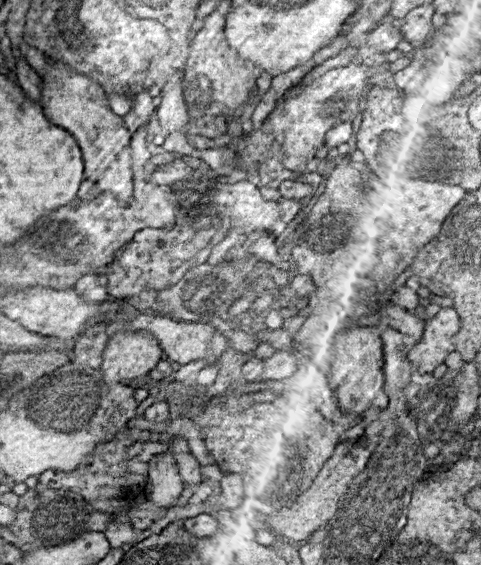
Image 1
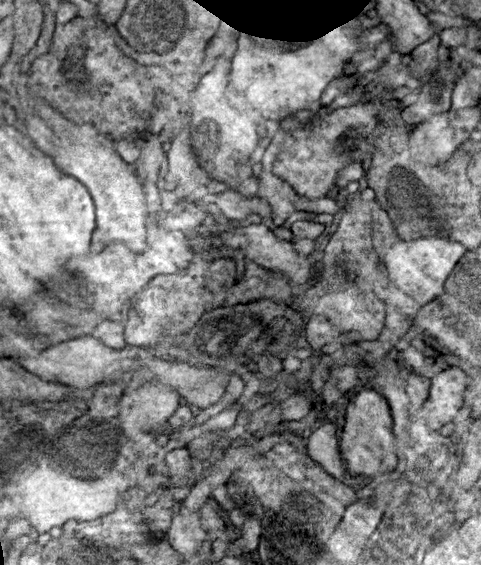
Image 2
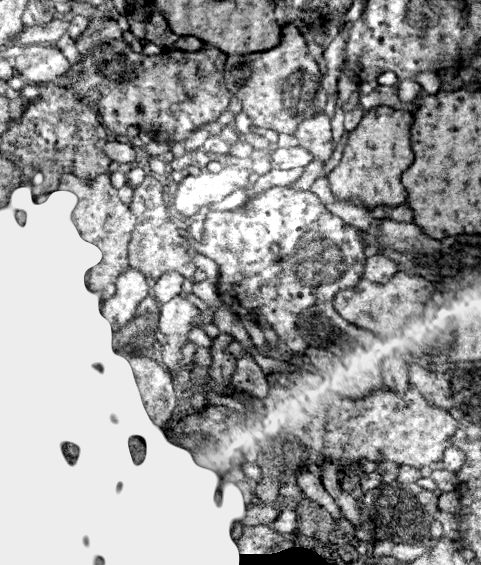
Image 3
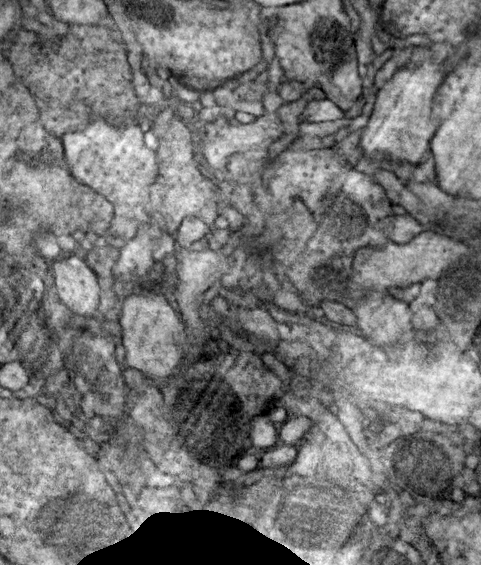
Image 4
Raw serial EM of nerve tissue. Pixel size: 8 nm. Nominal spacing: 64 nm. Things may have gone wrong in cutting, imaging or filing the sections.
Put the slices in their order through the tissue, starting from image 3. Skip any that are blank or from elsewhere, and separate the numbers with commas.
3, 4, 2, 1

